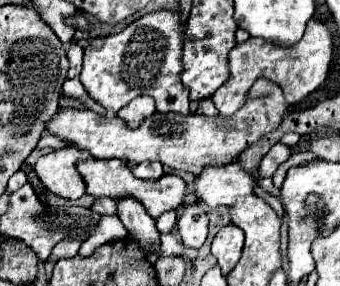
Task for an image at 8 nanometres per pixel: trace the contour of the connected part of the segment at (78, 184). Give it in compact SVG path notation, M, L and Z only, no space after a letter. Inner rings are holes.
M76 147L54 149L36 161L34 171L44 183L44 187L54 195L60 195L66 199L80 199L86 193L86 189L76 169L78 157L80 157L80 151Z

